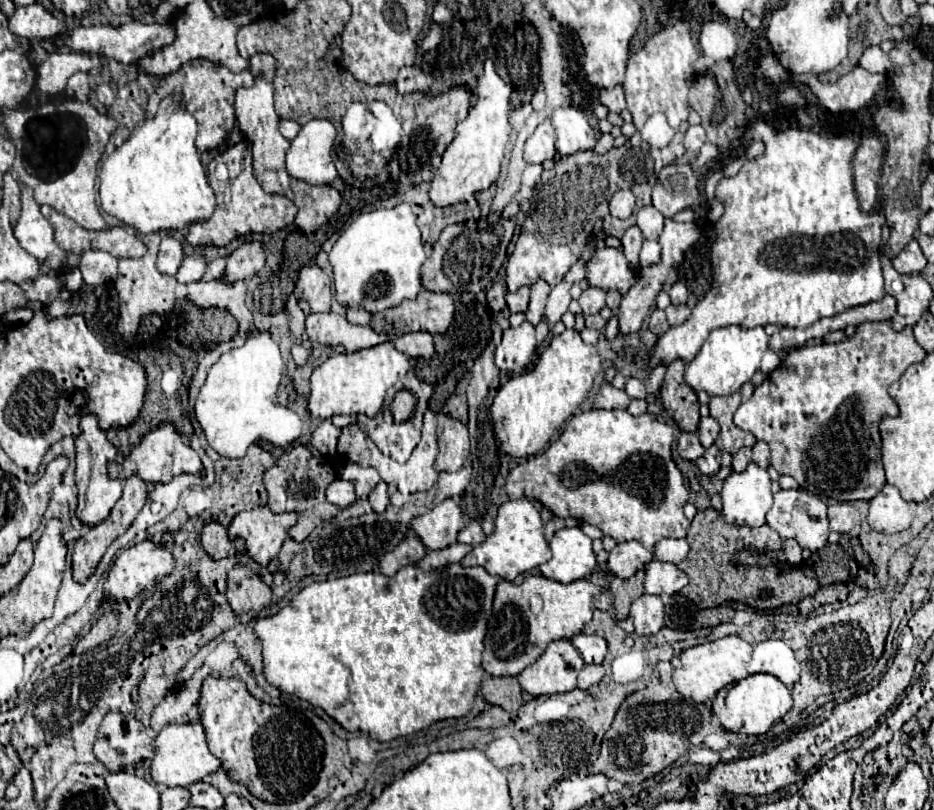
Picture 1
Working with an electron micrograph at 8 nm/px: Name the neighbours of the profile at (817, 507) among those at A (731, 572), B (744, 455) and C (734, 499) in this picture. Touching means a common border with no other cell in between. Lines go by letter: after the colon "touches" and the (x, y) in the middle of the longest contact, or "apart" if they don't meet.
A: touches (775, 530)
B: apart
C: touches (770, 508)

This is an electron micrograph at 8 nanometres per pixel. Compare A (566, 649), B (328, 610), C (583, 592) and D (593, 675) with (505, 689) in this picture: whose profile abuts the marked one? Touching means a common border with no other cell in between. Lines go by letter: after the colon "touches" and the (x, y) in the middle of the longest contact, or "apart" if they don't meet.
A: touches (520, 688)
B: touches (481, 683)
C: touches (501, 676)
D: apart

